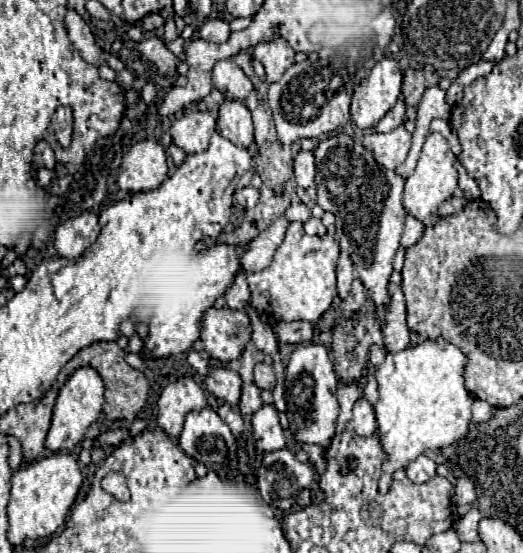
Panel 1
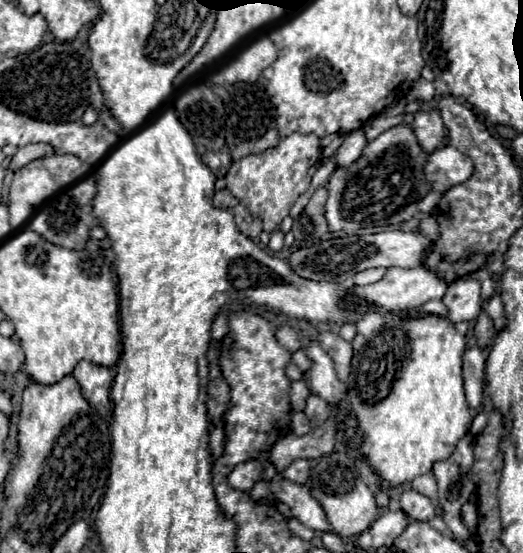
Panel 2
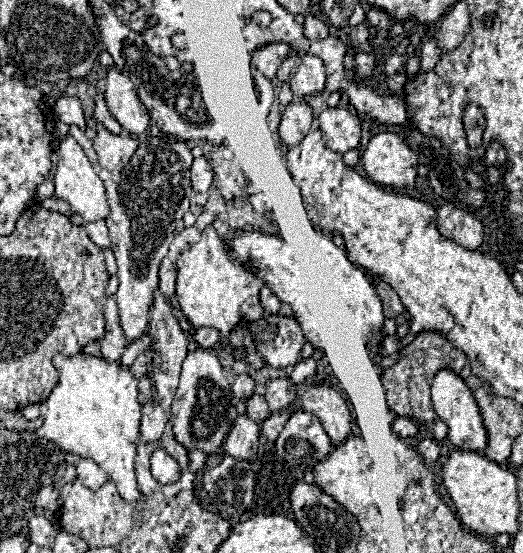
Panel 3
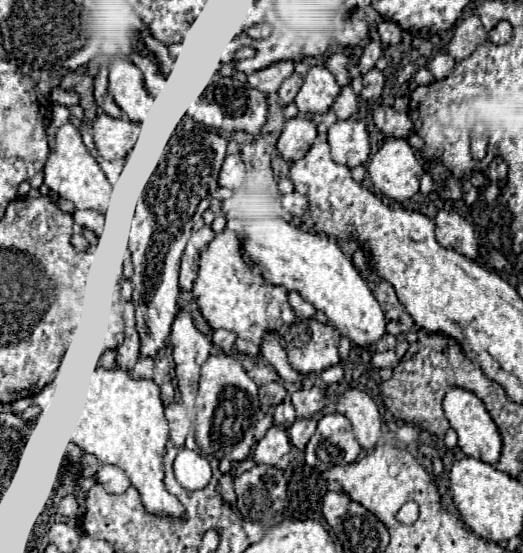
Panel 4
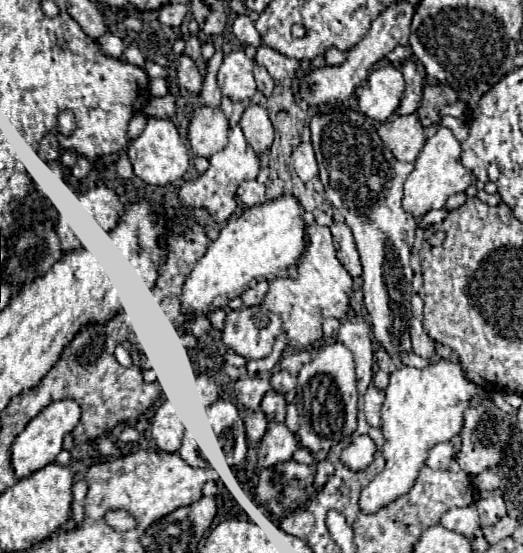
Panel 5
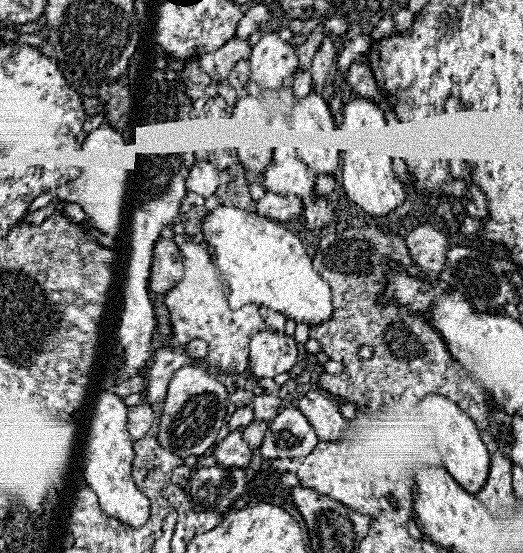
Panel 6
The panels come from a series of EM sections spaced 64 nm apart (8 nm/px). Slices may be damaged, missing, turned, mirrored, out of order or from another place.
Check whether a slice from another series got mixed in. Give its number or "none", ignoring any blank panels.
2

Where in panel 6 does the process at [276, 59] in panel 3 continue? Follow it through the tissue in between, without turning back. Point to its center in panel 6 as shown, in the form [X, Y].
[218, 64]

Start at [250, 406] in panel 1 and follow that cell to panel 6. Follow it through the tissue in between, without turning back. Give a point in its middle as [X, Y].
[242, 417]

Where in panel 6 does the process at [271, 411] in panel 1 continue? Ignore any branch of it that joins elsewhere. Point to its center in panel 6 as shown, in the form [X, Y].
[231, 453]

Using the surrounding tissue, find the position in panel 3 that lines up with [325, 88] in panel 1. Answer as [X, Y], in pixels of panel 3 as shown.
[173, 96]

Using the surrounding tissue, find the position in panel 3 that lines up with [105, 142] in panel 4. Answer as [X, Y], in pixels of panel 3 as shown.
[105, 154]

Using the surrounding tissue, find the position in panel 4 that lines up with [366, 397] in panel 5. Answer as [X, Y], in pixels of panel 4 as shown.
[185, 413]

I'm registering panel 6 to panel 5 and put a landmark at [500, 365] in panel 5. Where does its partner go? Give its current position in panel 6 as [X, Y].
[48, 399]

